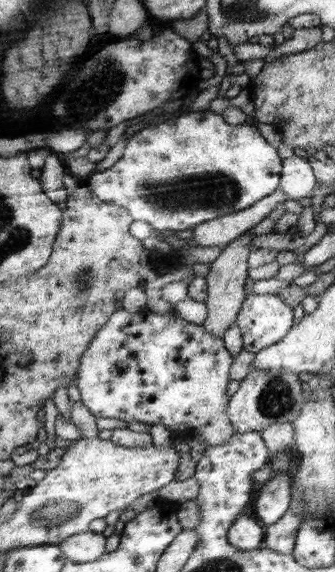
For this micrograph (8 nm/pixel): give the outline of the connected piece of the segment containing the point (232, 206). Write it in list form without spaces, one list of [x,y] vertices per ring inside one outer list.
[[[209,109],[189,111],[173,120],[143,128],[128,140],[123,156],[104,172],[91,175],[87,185],[95,197],[125,208],[135,220],[151,224],[153,230],[189,230],[215,217],[240,212],[266,199],[281,186],[282,160],[260,134],[256,124],[232,125]]]

